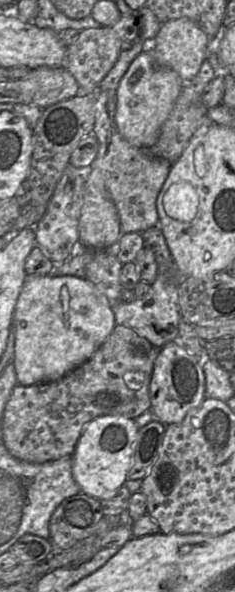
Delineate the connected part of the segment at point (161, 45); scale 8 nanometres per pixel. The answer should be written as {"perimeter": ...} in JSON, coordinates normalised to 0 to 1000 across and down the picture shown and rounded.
{"perimeter":[[[762,30],[694,39],[643,76],[660,103],[745,120],[787,142],[881,100],[889,61],[847,37]]]}

